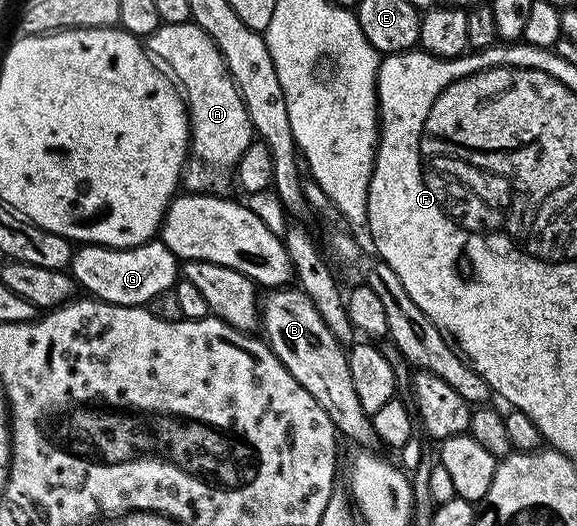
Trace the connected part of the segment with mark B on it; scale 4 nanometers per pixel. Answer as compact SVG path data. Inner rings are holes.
M284 286L280 289L268 291L260 303L262 335L265 343L271 348L272 354L280 360L297 378L313 398L329 414L336 429L343 432L351 440L356 440L359 446L367 446L367 428L371 424L371 416L361 408L357 398L353 377L350 374L348 349L325 326L325 318L317 310L316 304L302 292L302 289L293 286Z

